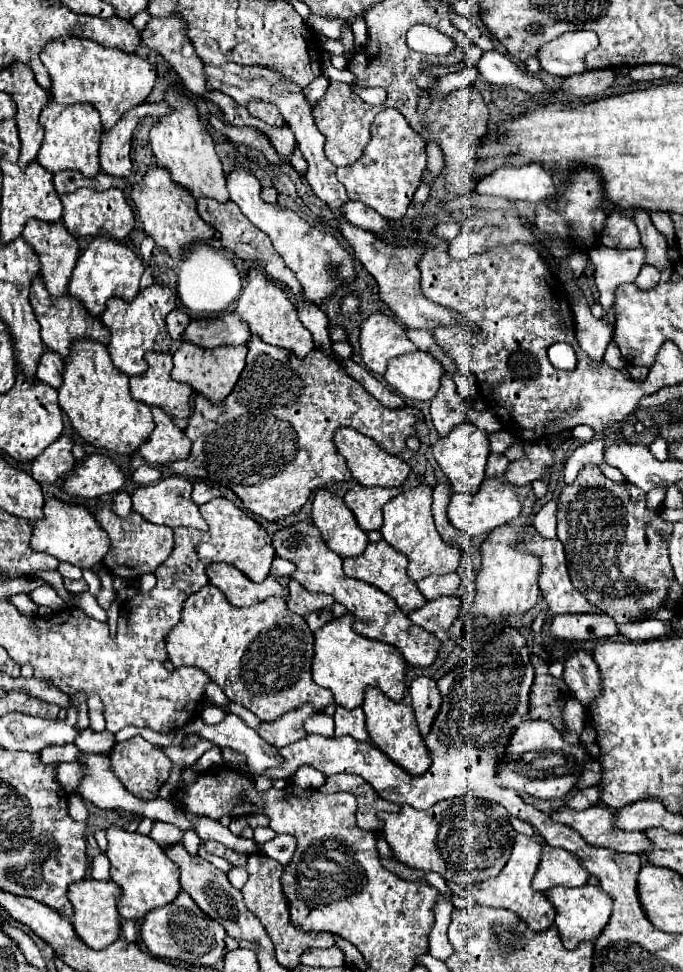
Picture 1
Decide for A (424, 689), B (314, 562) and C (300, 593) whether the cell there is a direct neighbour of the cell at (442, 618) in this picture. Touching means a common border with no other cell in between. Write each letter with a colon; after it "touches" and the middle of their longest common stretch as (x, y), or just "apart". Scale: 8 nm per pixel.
A: apart
B: touches (421, 626)
C: apart

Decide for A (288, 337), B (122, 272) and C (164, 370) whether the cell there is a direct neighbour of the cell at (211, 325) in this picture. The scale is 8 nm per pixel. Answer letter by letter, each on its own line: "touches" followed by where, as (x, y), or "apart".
A: touches (243, 319)
B: apart
C: apart

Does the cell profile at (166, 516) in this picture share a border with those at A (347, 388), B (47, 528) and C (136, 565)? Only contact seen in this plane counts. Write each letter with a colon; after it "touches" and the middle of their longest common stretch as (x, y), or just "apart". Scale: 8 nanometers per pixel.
A: touches (180, 475)
B: apart
C: touches (153, 522)

